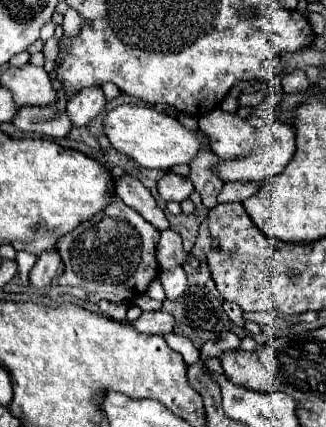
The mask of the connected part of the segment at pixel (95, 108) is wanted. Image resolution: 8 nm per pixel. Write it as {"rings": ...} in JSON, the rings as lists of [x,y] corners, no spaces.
{"rings":[[[93,86],[87,90],[81,90],[79,94],[75,94],[69,104],[67,104],[67,112],[71,114],[71,122],[73,126],[85,126],[87,122],[91,122],[93,118],[97,118],[103,108],[105,108],[107,100],[101,88]]]}

